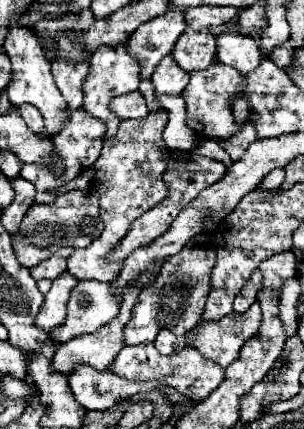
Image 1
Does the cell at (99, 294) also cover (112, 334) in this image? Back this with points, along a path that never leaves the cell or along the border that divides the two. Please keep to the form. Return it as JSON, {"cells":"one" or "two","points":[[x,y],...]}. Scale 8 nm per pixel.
{"cells":"two","points":[[84,335],[95,333],[104,325],[110,323],[110,321],[113,321],[114,317],[118,316],[120,305],[123,303],[124,295],[128,292]]}

